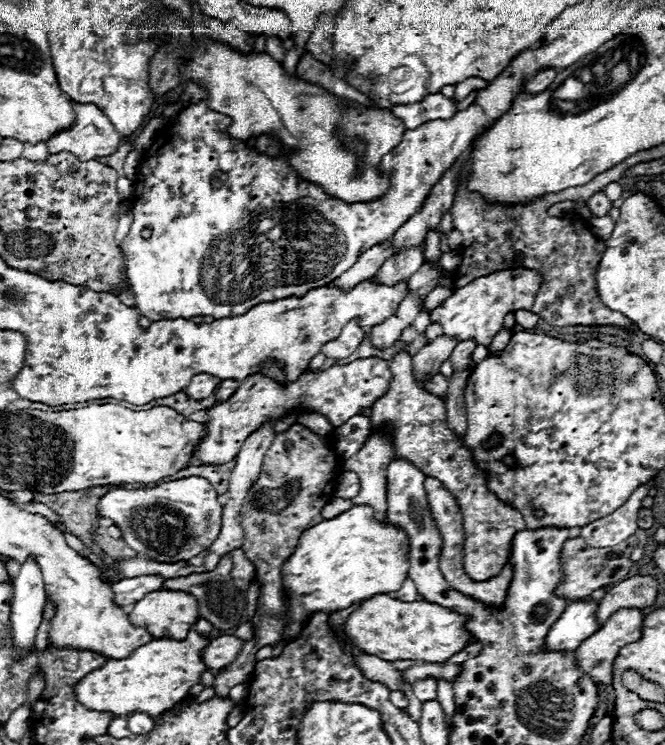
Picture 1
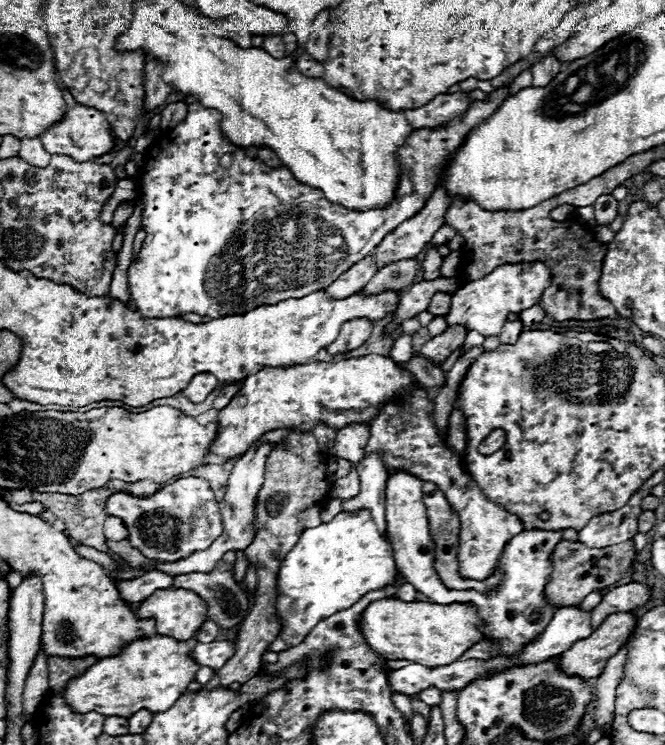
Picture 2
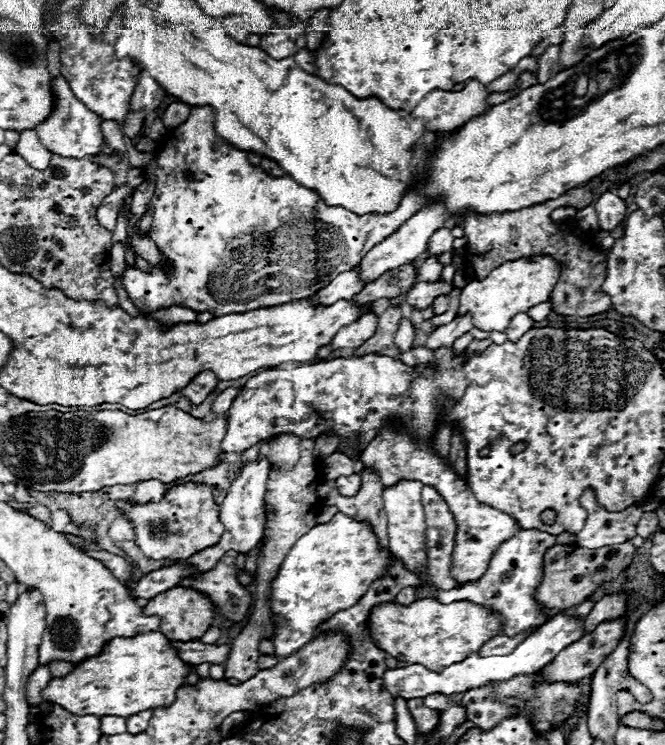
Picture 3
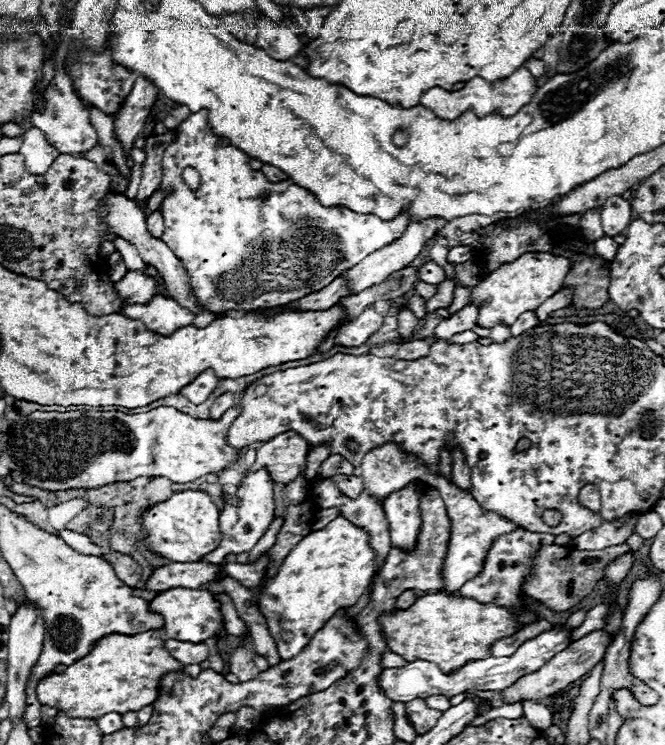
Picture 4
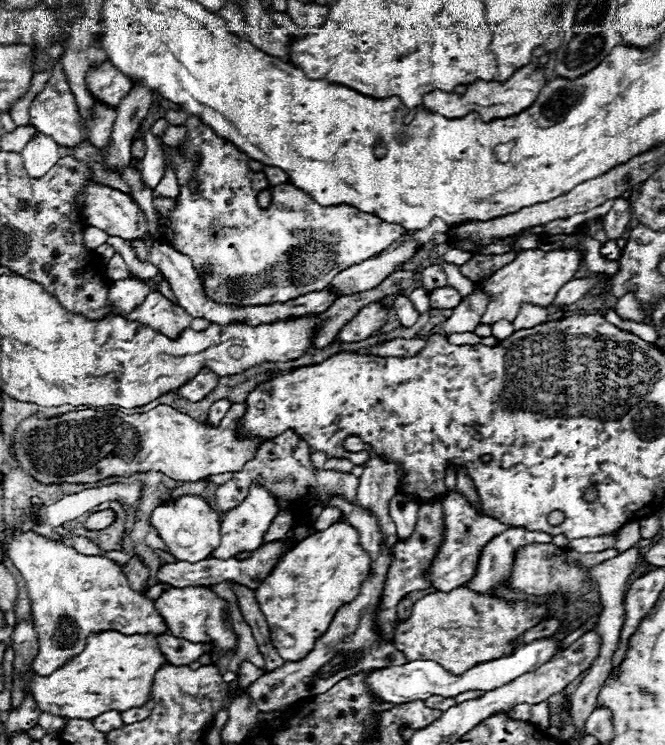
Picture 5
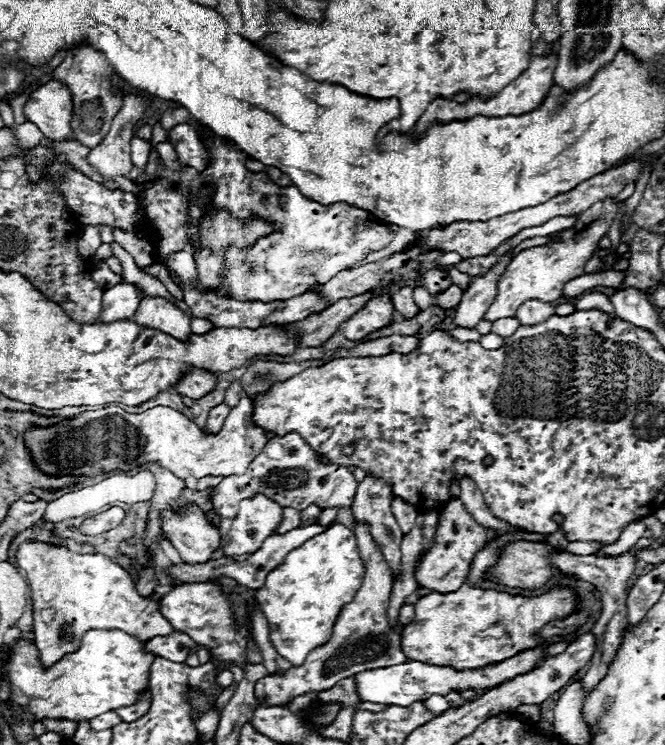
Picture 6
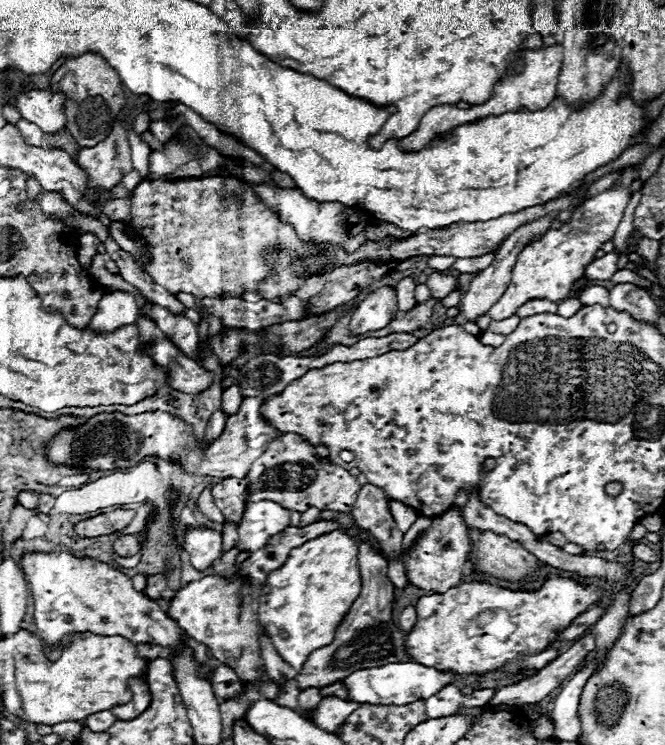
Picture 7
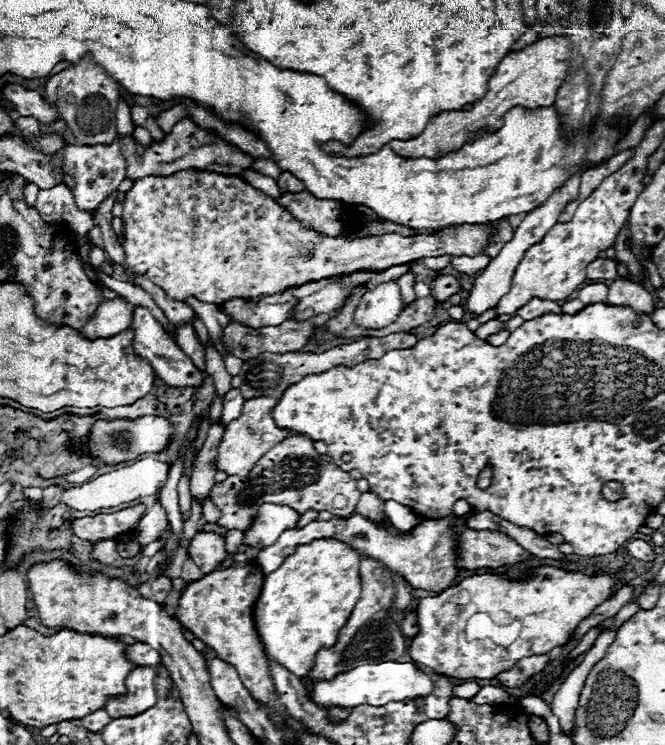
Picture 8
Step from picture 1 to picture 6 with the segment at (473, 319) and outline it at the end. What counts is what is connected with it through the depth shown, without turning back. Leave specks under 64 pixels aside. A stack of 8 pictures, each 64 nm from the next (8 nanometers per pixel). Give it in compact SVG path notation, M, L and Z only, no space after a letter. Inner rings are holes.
M604 198L596 204L592 204L588 210L580 212L576 216L576 224L564 232L558 232L552 236L552 240L544 246L534 246L518 252L514 260L510 262L506 274L498 282L498 296L484 314L484 320L500 320L510 318L516 314L518 306L526 300L542 300L542 302L556 302L562 298L564 284L582 276L586 262L592 258L594 250L598 248L598 242L602 236L608 234L610 226L616 220L620 202L612 198Z

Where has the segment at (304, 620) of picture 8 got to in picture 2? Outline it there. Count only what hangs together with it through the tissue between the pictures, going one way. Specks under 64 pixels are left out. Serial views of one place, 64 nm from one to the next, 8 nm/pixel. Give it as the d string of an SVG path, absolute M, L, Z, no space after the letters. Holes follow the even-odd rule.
M368 510L358 514L340 512L332 522L308 528L286 554L278 572L276 614L280 614L282 630L270 644L270 650L282 652L300 644L320 618L346 610L370 590L392 584L396 570L390 542L386 536L380 536Z

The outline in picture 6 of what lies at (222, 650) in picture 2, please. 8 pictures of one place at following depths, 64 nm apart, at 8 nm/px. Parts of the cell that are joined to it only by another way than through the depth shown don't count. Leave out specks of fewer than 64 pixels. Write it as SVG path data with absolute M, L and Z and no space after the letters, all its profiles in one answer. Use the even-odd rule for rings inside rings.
M174 632L170 636L166 636L166 638L160 638L160 636L152 638L144 646L146 652L168 658L170 662L184 662L188 652L196 650L196 648L198 648L198 644L192 638L188 638L186 634L180 634L180 632Z

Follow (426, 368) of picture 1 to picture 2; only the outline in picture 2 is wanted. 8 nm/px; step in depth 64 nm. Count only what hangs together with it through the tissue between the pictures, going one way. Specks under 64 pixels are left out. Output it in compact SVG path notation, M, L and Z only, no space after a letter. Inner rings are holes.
M450 326L446 328L442 334L430 338L424 346L422 346L422 354L428 356L430 360L434 360L436 364L444 362L466 338L468 328L466 326Z

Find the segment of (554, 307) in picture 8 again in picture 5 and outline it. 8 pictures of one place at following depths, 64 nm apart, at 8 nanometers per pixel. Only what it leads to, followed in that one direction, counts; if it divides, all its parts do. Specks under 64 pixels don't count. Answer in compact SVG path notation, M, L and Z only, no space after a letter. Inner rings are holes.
M524 304L524 306L520 308L520 314L514 318L514 330L534 328L534 326L546 322L546 320L548 320L548 308Z

